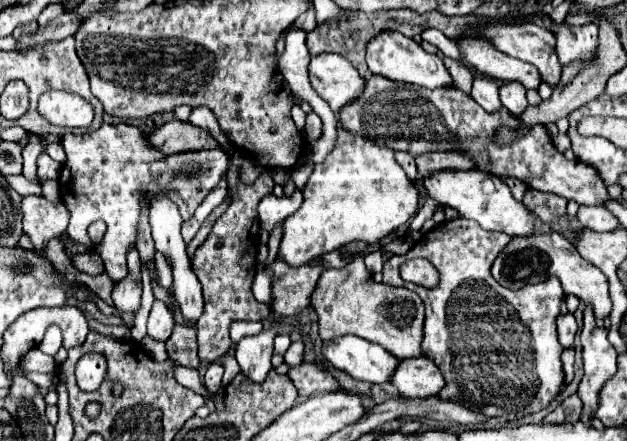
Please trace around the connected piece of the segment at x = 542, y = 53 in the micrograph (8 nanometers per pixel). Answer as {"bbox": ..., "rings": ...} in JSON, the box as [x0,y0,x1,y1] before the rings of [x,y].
{"bbox":[474,24,562,84],"rings":[[[518,24],[518,26],[492,26],[492,28],[482,28],[480,32],[476,32],[474,36],[484,36],[486,40],[490,40],[492,44],[496,44],[496,48],[500,48],[500,52],[514,56],[518,60],[530,62],[540,70],[542,80],[546,80],[548,84],[558,84],[560,82],[560,74],[562,74],[562,66],[558,60],[558,52],[556,52],[556,36],[536,24]]]}

